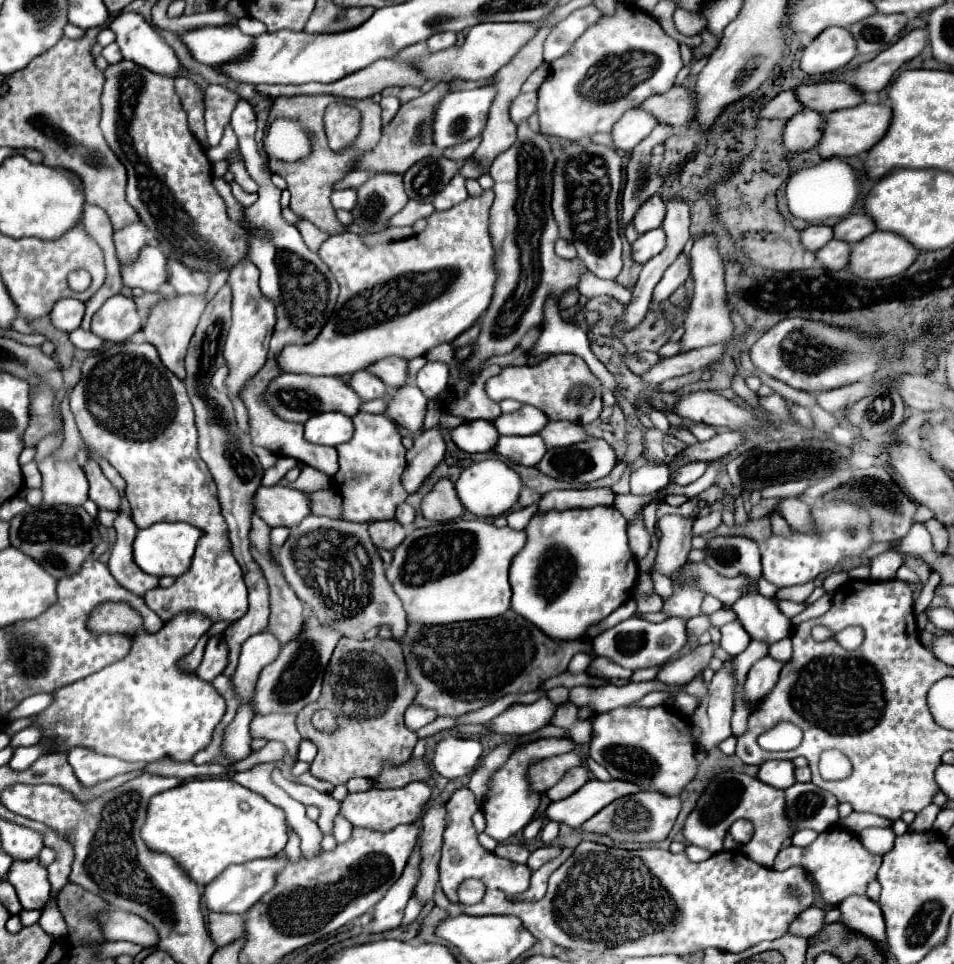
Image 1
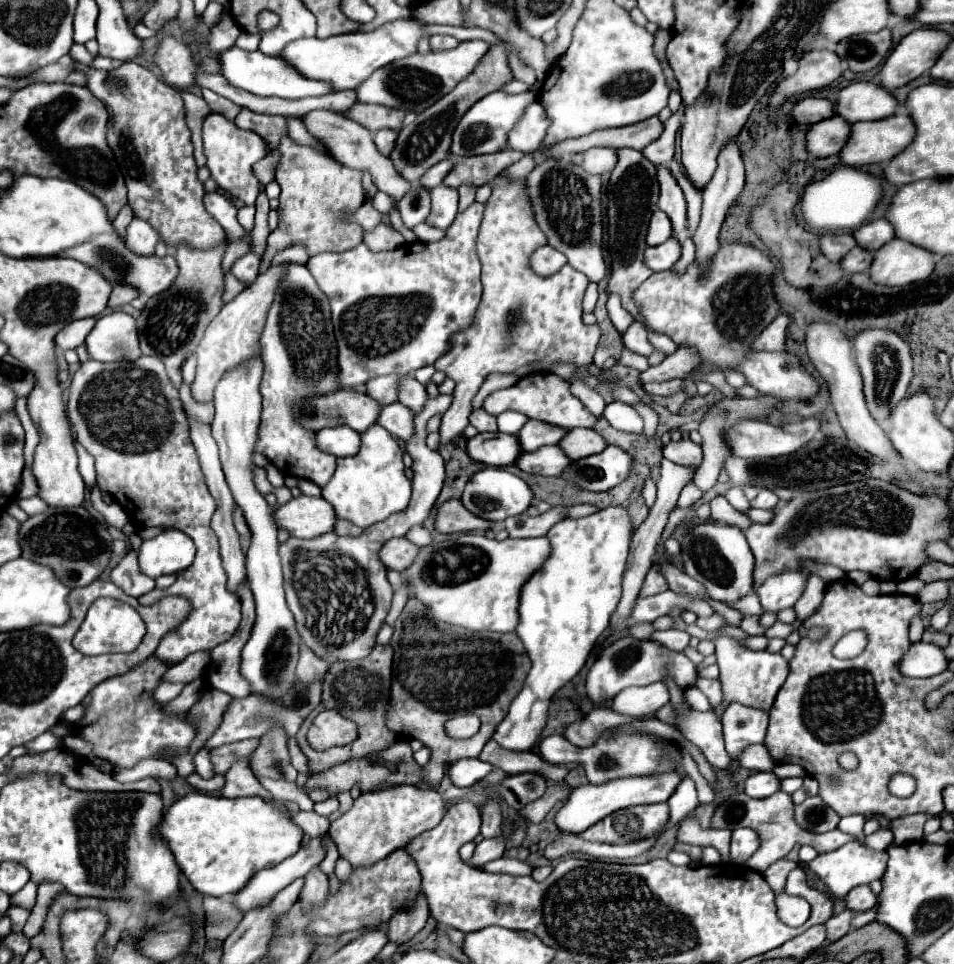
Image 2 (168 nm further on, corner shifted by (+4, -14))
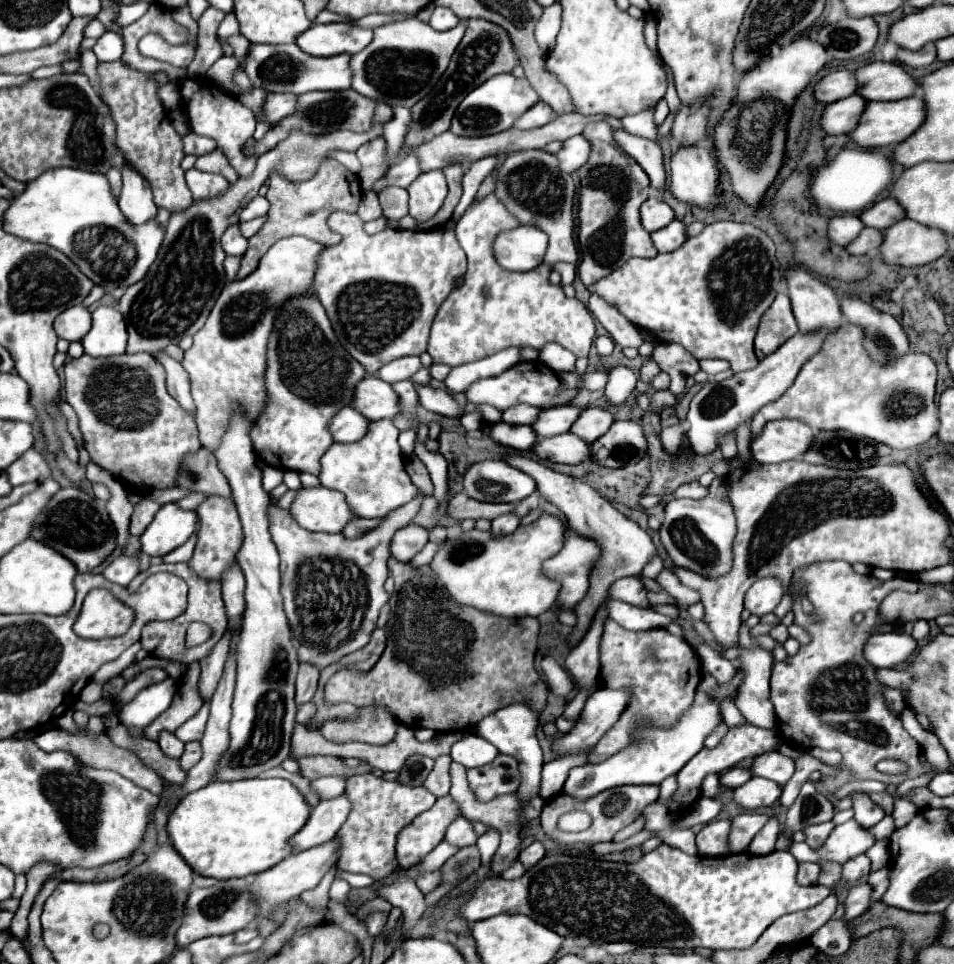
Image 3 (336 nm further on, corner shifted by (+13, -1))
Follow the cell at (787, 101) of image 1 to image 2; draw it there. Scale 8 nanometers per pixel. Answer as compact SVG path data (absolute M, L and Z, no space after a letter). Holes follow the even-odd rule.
M803 98L791 110L793 120L799 124L815 124L825 118L831 118L833 114L835 114L833 102L823 98Z

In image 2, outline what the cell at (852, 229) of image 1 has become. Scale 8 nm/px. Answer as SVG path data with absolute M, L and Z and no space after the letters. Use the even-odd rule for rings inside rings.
M879 218L879 220L863 224L859 230L855 230L853 238L855 238L857 246L875 252L883 244L887 244L889 240L893 240L895 232L893 232L893 226L885 218Z

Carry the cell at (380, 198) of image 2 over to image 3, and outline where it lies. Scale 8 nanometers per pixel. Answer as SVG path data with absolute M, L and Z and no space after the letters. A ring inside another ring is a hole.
M388 187L380 195L380 205L386 219L402 219L408 215L408 191L400 187Z

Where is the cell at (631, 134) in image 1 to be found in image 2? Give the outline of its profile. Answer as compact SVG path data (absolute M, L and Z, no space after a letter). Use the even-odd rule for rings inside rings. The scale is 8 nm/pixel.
M591 148L583 154L581 164L589 174L605 174L615 168L615 148Z

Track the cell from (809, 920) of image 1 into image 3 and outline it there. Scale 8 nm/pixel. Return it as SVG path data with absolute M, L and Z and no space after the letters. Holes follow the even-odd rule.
M862 883L862 885L856 885L848 891L848 897L846 897L846 903L844 903L844 917L846 919L854 919L854 917L860 917L862 913L866 913L866 909L870 907L872 899L872 885L870 883Z

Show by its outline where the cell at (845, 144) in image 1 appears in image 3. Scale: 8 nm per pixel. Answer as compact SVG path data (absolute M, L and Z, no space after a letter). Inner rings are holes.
M912 95L900 101L872 101L868 103L866 111L860 117L860 125L856 127L856 131L852 131L852 139L864 147L888 147L888 145L898 145L902 143L906 137L910 137L922 123L926 121L926 103L922 99L922 95Z

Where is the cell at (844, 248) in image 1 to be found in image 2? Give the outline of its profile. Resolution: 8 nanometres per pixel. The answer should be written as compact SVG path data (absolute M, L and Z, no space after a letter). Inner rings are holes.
M855 248L855 250L851 250L851 254L847 254L847 258L843 258L841 266L849 274L865 272L871 266L871 252L867 252L863 248Z

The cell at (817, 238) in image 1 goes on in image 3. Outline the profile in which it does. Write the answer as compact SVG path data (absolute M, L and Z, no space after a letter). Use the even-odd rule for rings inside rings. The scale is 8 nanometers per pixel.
M840 215L840 217L832 217L830 219L828 237L836 245L846 247L846 245L850 245L850 241L854 241L858 237L858 233L862 229L864 229L864 225L856 215Z

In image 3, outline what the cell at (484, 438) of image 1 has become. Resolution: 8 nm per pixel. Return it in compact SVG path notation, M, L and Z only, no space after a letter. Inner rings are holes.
M498 423L492 425L492 437L500 441L506 447L526 451L532 449L534 443L538 441L538 435L534 435L534 429L530 425L508 425L508 423Z

